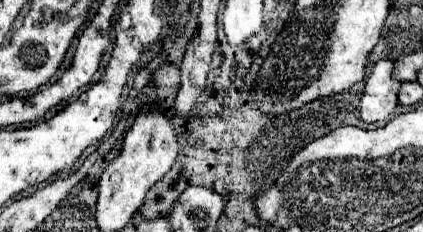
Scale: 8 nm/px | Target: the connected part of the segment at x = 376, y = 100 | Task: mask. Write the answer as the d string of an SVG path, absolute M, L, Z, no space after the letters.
M379 60L373 74L367 78L367 86L361 96L361 118L365 122L381 122L393 114L399 104L397 94L401 82L393 78L395 64L391 60Z

